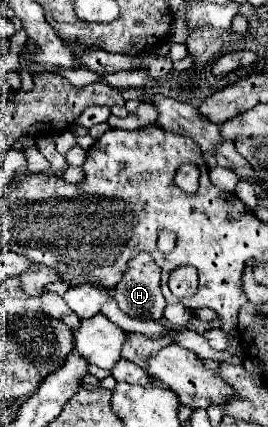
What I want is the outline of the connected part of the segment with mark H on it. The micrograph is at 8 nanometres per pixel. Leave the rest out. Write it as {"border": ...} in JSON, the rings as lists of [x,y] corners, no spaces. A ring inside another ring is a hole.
{"border":[[[140,252],[128,262],[120,284],[114,288],[114,298],[130,318],[162,318],[166,300],[160,292],[160,266],[148,252]]]}

